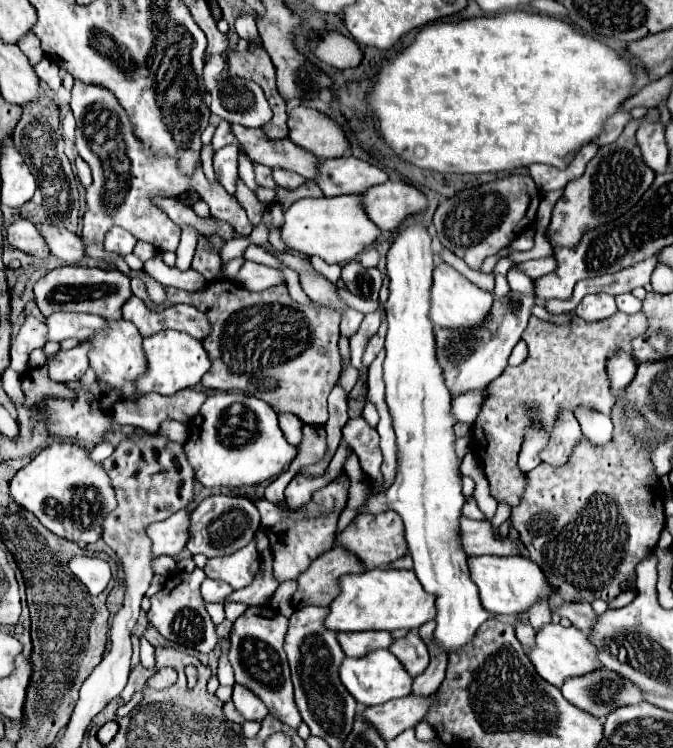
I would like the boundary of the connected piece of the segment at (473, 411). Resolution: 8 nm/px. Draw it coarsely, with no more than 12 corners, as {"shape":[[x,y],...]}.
{"shape":[[481,390],[453,398],[457,424],[473,424],[483,398]]}

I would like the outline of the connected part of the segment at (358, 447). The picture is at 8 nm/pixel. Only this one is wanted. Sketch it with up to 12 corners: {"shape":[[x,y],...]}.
{"shape":[[363,418],[345,424],[343,440],[383,490],[379,434]]}

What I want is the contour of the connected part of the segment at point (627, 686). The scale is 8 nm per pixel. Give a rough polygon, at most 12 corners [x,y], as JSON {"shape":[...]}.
{"shape":[[607,668],[567,678],[573,706],[605,718],[645,700]]}

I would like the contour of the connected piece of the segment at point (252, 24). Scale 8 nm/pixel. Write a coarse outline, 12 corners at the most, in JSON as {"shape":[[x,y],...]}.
{"shape":[[245,13],[234,27],[240,38],[262,43],[255,18]]}

